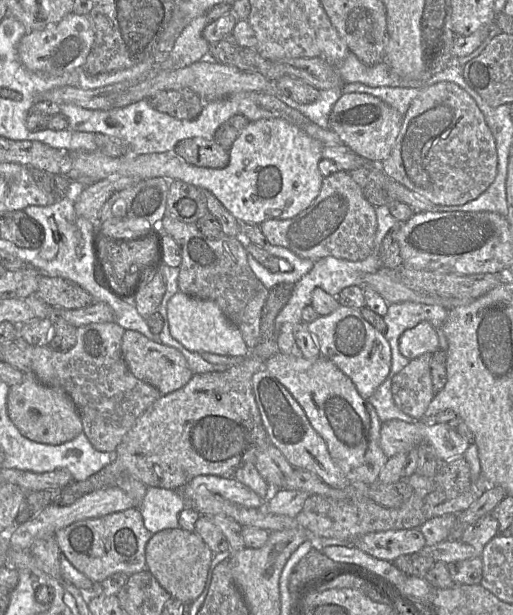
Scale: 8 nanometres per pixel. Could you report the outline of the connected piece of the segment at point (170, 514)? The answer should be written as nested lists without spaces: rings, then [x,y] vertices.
[[[147,487],[138,509],[146,529],[154,535],[165,529],[179,528],[178,515],[187,506],[186,500],[177,490]]]

